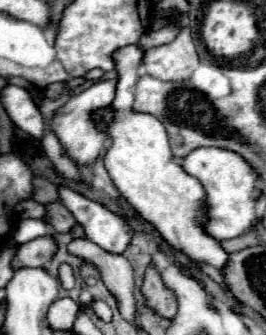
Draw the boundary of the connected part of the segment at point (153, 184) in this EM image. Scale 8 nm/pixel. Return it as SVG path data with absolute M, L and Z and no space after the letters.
M140 46L118 48L112 54L112 60L118 78L116 96L108 106L108 110L112 112L112 122L104 122L104 110L92 112L92 120L96 122L96 128L106 132L110 140L102 162L112 184L118 188L120 196L146 222L154 224L154 228L168 244L184 252L188 258L208 262L220 270L226 264L228 254L214 238L210 238L202 230L202 222L204 222L202 184L196 178L190 178L190 174L186 174L180 164L172 162L172 152L162 122L150 114L134 110L132 86L138 80L136 68L142 62L142 48Z

